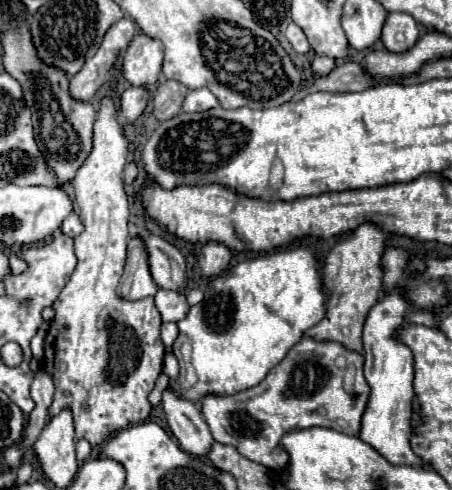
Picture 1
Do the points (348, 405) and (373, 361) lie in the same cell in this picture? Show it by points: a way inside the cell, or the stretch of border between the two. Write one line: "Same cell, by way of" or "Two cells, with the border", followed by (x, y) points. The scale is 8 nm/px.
Two cells, with the border (359, 435), (361, 428), (361, 419), (363, 418), (363, 413), (366, 409), (367, 399), (369, 396), (369, 386), (363, 375), (363, 353)

